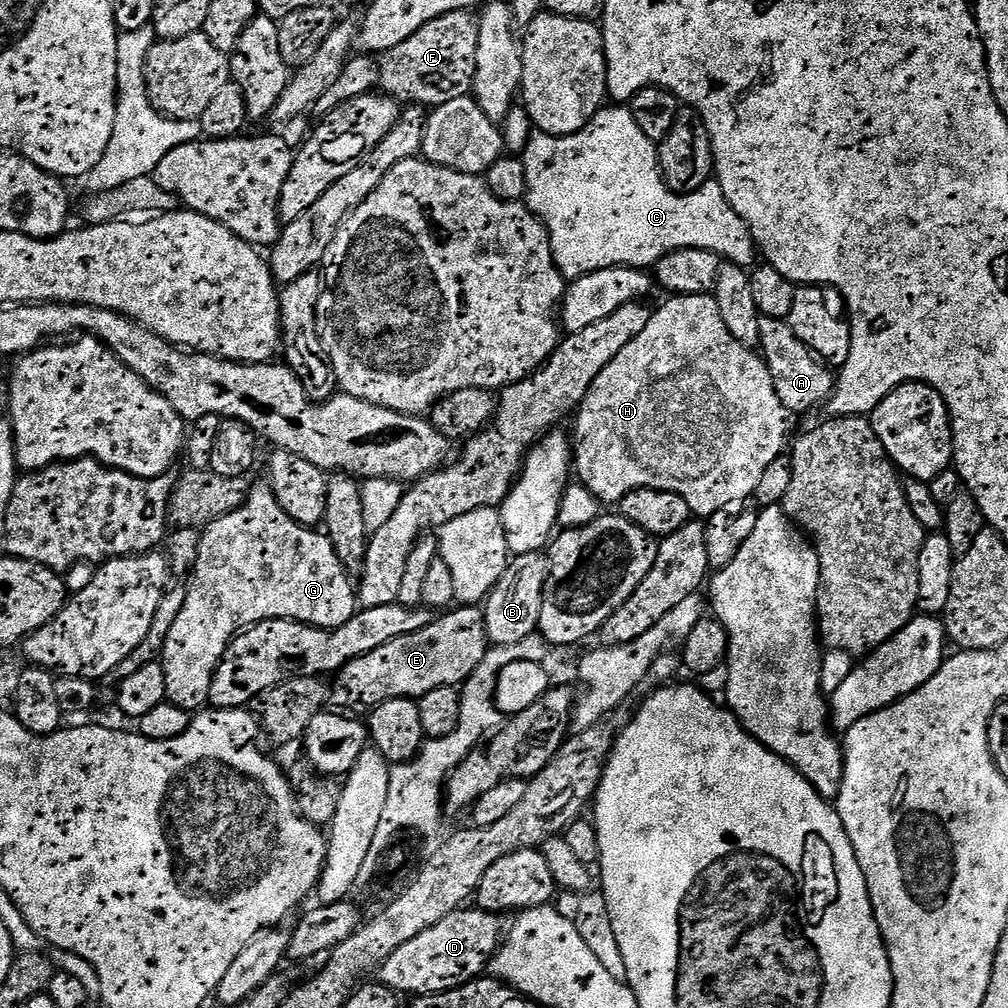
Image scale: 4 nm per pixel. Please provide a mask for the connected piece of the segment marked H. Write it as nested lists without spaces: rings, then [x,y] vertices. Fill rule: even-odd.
[[[677,295],[675,298],[670,299],[665,308],[656,308],[652,314],[652,321],[648,323],[648,328],[642,330],[642,333],[638,334],[634,341],[630,342],[630,346],[626,346],[626,350],[622,350],[622,354],[618,354],[618,358],[614,358],[614,362],[610,362],[610,366],[606,366],[606,370],[602,370],[602,374],[598,374],[598,378],[592,383],[591,393],[584,399],[584,403],[580,405],[578,412],[579,415],[575,417],[576,420],[576,440],[574,436],[574,464],[578,469],[578,476],[580,472],[579,483],[596,496],[596,499],[600,502],[612,504],[612,506],[619,505],[622,498],[626,498],[626,494],[630,494],[634,490],[642,490],[643,488],[649,488],[650,490],[662,490],[663,492],[669,492],[670,494],[678,494],[682,498],[686,498],[686,502],[690,506],[693,517],[696,518],[711,518],[717,514],[723,513],[723,508],[728,508],[731,504],[736,504],[739,500],[755,497],[756,487],[758,482],[762,482],[762,478],[766,474],[766,470],[775,460],[781,459],[782,453],[780,452],[784,448],[784,439],[788,436],[788,419],[790,419],[790,413],[785,408],[782,398],[778,398],[778,390],[774,390],[774,378],[770,378],[770,370],[767,364],[764,363],[763,355],[759,351],[747,348],[735,340],[734,336],[730,334],[730,330],[726,328],[726,323],[723,322],[722,314],[719,313],[718,302],[715,295]]]

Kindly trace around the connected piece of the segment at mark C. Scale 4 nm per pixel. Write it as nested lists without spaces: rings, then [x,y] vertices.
[[[612,107],[616,108],[601,108],[582,131],[569,136],[551,136],[539,130],[533,131],[522,154],[527,182],[526,203],[548,229],[554,262],[560,273],[573,282],[607,268],[648,270],[662,257],[683,248],[704,248],[717,252],[738,267],[751,269],[757,263],[756,256],[758,260],[756,242],[748,223],[730,206],[719,180],[709,180],[688,196],[669,190],[660,172],[657,145],[642,134],[642,126],[634,122],[631,107]]]

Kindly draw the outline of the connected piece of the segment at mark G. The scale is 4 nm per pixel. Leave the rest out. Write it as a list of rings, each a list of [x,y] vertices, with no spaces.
[[[267,482],[253,483],[241,508],[203,529],[196,566],[187,587],[185,605],[165,640],[162,663],[166,674],[167,703],[193,714],[209,703],[216,668],[228,653],[229,644],[241,632],[263,620],[297,620],[299,624],[311,624],[314,628],[341,628],[358,611],[358,592],[353,577],[344,569],[331,540],[323,531],[294,522],[290,514],[282,510],[272,492],[272,485]]]

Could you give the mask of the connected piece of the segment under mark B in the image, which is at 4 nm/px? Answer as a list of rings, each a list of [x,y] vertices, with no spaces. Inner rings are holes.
[[[542,552],[516,556],[504,572],[484,605],[484,618],[489,641],[493,645],[508,646],[525,640],[537,631],[540,623],[544,587],[547,584],[551,559]]]

